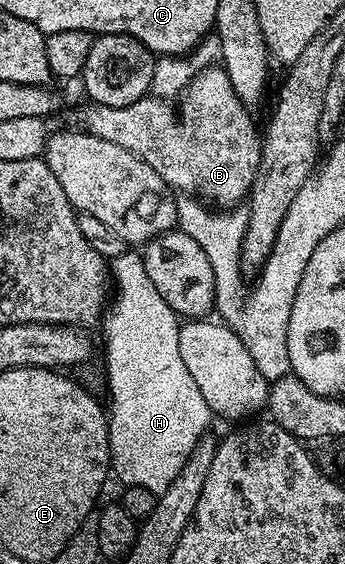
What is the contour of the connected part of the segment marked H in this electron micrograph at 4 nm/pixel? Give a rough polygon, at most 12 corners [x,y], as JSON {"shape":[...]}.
{"shape":[[143,255],[111,257],[110,468],[159,494],[214,415]]}

